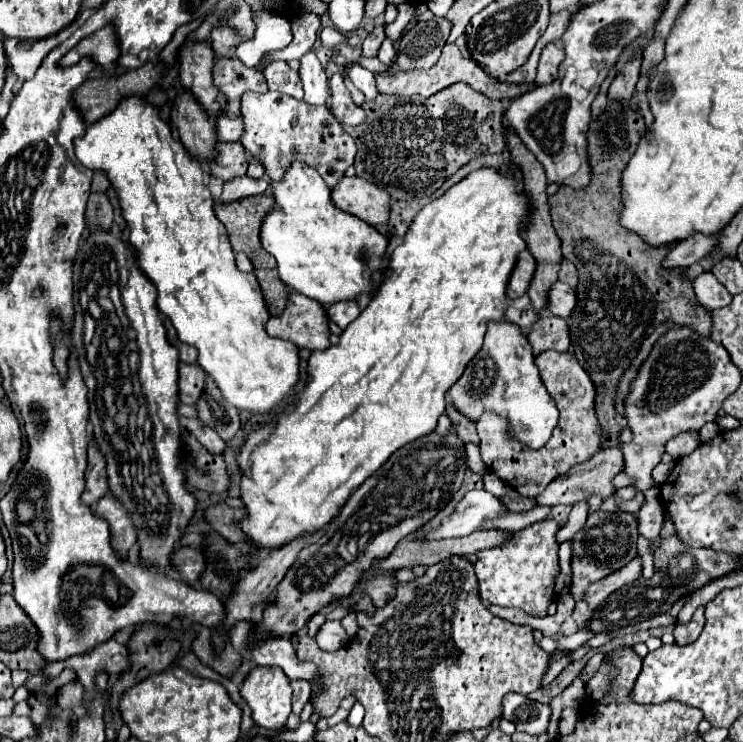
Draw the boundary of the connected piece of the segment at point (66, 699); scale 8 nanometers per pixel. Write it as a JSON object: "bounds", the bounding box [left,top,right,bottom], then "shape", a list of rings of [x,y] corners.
{"bounds":[58,681,84,709],"shape":[[[74,681],[74,683],[62,687],[62,691],[58,695],[58,705],[62,709],[74,709],[74,707],[82,705],[82,699],[84,699],[84,687],[78,681]]]}

